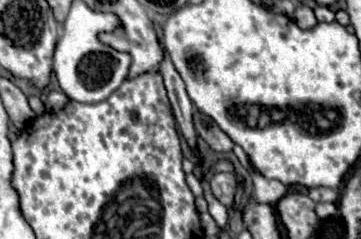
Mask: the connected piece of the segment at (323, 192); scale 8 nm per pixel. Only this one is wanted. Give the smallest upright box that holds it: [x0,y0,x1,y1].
[308,187,338,203]

